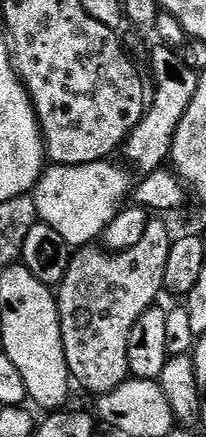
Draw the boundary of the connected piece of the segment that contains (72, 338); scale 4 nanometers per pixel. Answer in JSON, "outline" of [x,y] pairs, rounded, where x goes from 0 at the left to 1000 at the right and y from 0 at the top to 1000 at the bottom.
{"outline":[[[757,501],[723,503],[709,519],[709,538],[689,538],[689,547],[670,556],[650,556],[650,565],[626,570],[587,570],[578,574],[510,574],[476,565],[374,568],[350,584],[350,600],[320,620],[311,643],[282,657],[272,670],[272,700],[291,714],[291,746],[301,748],[301,794],[320,803],[320,831],[330,849],[354,874],[369,872],[408,890],[432,890],[447,904],[529,899],[553,895],[553,886],[573,886],[597,872],[626,870],[621,851],[621,815],[612,812],[612,785],[631,776],[631,757],[650,748],[650,739],[670,739],[670,730],[728,705],[762,696],[757,677],[782,677],[796,659],[796,632],[806,629],[806,590],[825,584],[825,565],[835,563],[845,542],[840,535],[816,535],[816,524],[786,508]]]}

